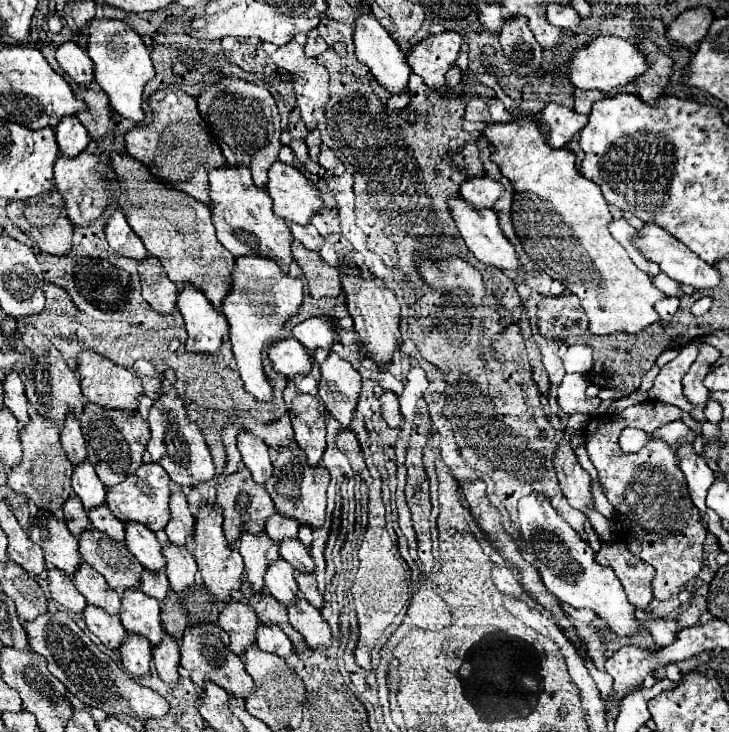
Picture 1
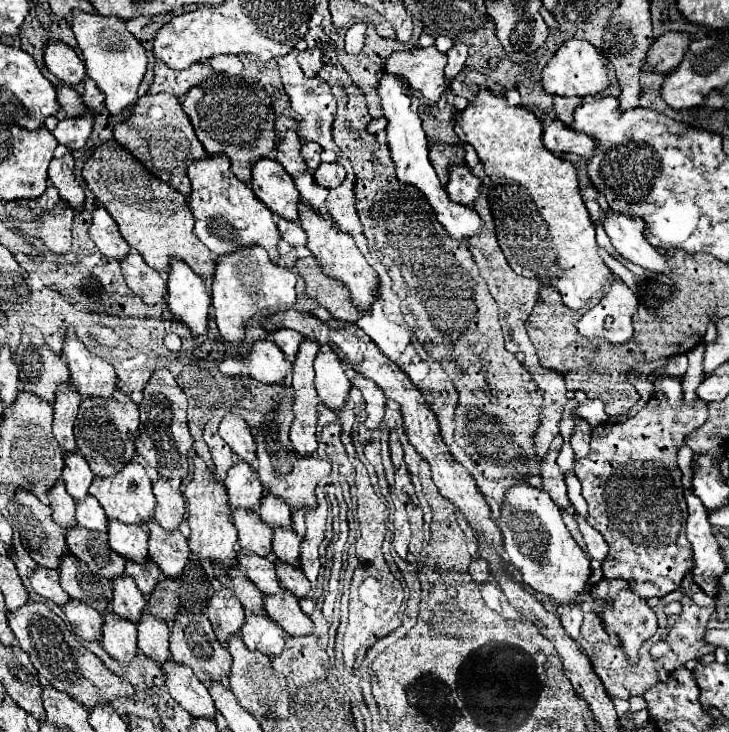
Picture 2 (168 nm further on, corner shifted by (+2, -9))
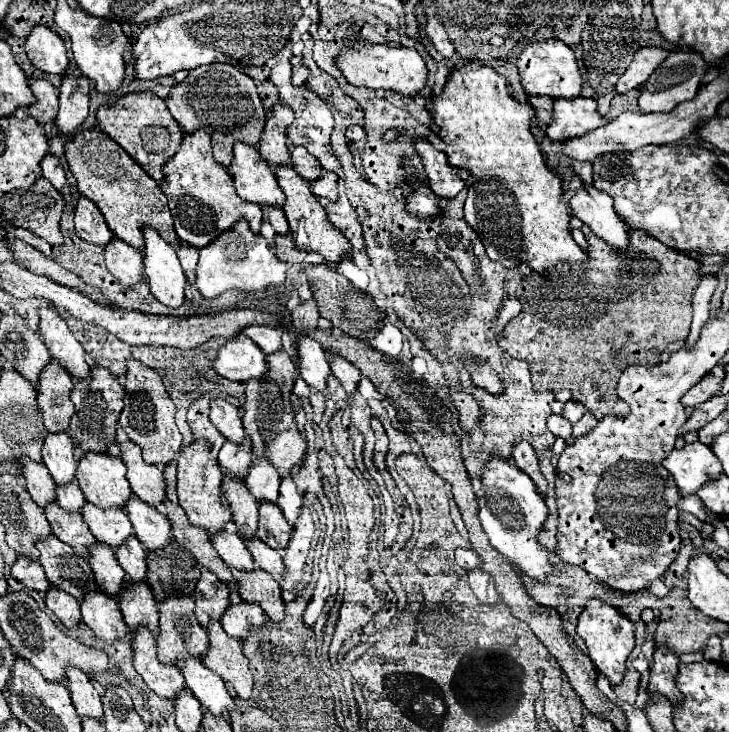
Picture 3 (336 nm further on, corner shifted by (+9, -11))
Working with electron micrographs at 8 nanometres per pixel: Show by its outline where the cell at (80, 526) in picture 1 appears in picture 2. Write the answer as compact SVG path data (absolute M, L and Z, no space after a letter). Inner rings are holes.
M62 479L56 481L56 485L52 485L48 489L48 499L50 499L50 507L52 507L52 517L58 525L62 525L64 529L76 525L76 501L72 501L72 497L66 493Z

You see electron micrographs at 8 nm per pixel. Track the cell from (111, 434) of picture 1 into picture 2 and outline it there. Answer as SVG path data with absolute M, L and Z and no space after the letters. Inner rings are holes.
M116 389L114 395L102 397L82 397L78 419L74 423L74 435L78 451L86 457L90 469L100 475L108 477L118 473L122 465L132 461L136 447L134 439L138 433L138 405L130 399L128 393Z

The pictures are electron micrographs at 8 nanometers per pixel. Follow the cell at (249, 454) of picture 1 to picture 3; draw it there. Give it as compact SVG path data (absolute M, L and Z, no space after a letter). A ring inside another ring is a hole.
M225 399L211 401L211 423L227 441L243 443L245 431L243 431L243 423L239 417L239 409L227 403Z

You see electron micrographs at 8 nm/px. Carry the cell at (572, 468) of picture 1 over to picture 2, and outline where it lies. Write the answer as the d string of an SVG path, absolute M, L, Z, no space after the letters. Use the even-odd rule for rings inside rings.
M548 451L542 461L540 461L540 477L544 489L550 493L552 501L560 507L566 509L570 505L568 495L566 495L566 483L564 483L564 473L556 465L558 451Z

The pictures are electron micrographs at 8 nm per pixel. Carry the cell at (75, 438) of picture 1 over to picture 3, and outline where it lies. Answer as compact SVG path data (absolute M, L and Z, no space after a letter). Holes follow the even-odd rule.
M51 361L41 373L37 385L37 403L43 413L45 429L49 433L67 431L69 419L73 415L73 403L69 399L71 389L73 377L61 367L61 363Z

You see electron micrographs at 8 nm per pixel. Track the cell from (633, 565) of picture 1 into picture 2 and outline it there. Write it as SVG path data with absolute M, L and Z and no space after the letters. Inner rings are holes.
M602 579L602 583L598 583L598 585L592 589L592 597L600 597L600 599L610 601L612 607L606 607L606 609L598 615L598 617L600 617L600 623L602 623L604 631L606 631L608 635L616 635L616 637L618 637L618 641L620 641L620 645L622 645L626 657L628 657L628 663L630 663L630 665L636 665L636 663L638 663L638 649L640 649L642 643L644 643L646 639L650 639L650 637L656 633L656 629L658 629L654 611L646 605L644 599L636 597L636 595L632 593L632 589L628 589L628 583L626 583L626 581L620 581L620 579L612 579L612 581Z

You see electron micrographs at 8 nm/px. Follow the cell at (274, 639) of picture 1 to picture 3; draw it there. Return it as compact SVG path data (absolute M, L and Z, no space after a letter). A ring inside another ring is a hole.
M251 603L231 605L221 617L223 629L227 631L227 635L235 639L247 639L253 627L263 627L265 623L267 623L267 615L263 613L263 609Z

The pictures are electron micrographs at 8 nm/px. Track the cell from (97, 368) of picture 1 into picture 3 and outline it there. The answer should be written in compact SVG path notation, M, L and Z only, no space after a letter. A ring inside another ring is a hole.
M53 307L41 309L39 317L41 317L39 333L41 333L43 343L47 345L51 357L55 361L59 361L69 371L69 375L75 375L77 381L89 381L91 367L85 361L87 353L83 351L79 341L69 331L63 317Z

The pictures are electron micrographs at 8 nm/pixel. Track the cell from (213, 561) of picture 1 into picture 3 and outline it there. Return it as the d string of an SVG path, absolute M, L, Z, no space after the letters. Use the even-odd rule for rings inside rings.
M203 439L193 441L191 445L183 447L177 457L177 495L179 505L185 509L187 519L191 525L205 529L209 535L223 531L225 523L231 519L229 507L221 501L221 469L217 461L211 457L211 445Z

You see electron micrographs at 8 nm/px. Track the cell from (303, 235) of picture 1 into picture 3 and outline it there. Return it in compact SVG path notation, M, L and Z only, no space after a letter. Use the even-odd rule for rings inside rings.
M263 205L261 209L263 209L263 221L269 221L279 235L289 235L289 225L287 225L287 219L281 207Z

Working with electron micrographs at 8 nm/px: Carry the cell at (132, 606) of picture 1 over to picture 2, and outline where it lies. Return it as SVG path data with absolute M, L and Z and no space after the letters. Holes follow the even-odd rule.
M130 575L114 577L114 597L112 597L112 611L120 617L126 617L130 621L138 621L142 615L142 609L146 607L146 599L136 587L134 579Z

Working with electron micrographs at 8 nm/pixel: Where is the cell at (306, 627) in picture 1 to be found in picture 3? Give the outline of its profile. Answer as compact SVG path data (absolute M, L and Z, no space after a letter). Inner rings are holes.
M255 569L253 573L237 573L237 593L245 595L247 603L257 603L263 611L267 611L271 621L279 623L285 619L281 587L265 571Z

